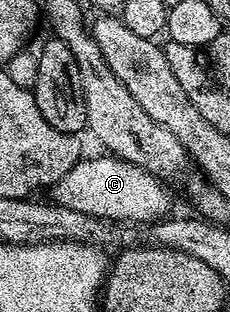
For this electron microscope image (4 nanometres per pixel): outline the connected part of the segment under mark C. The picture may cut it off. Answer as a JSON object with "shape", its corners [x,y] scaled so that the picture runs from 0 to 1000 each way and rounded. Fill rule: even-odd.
{"shape":[[[439,497],[417,506],[374,500],[330,519],[287,564],[213,599],[213,644],[309,676],[409,689],[457,708],[539,708],[539,718],[657,718],[735,689],[748,628],[700,574],[500,497]]]}

